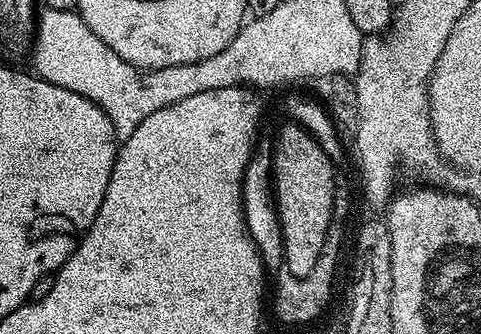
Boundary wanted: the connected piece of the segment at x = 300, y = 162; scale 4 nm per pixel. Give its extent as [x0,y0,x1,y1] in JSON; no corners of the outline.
[273,123,336,277]

